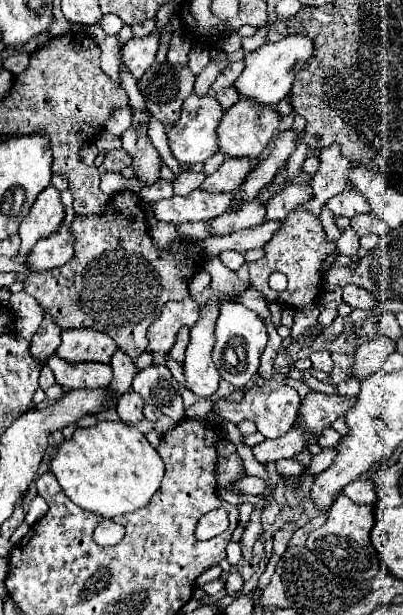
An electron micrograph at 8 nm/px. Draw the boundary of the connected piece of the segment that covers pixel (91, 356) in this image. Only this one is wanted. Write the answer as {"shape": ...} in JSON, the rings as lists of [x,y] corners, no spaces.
{"shape":[[[65,329],[61,335],[57,355],[71,363],[79,361],[109,363],[115,351],[117,351],[115,341],[105,333],[99,333],[95,329]]]}

